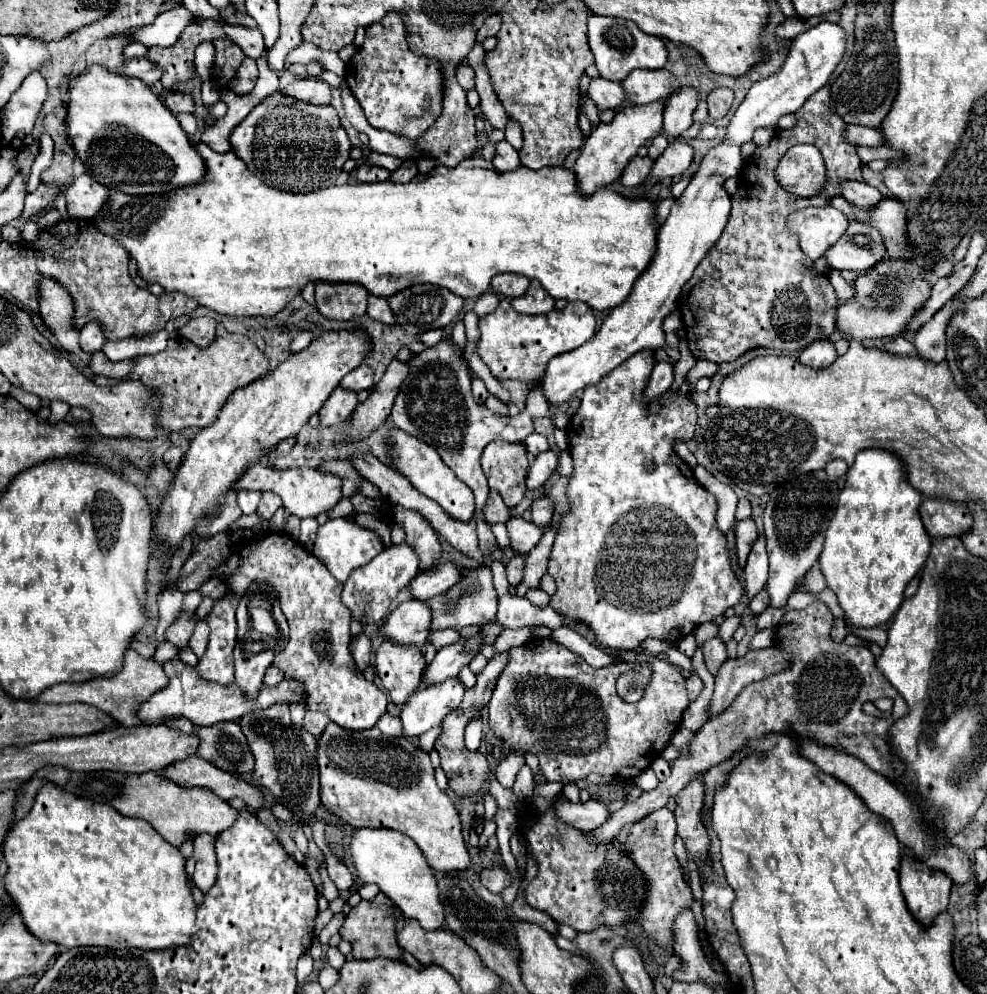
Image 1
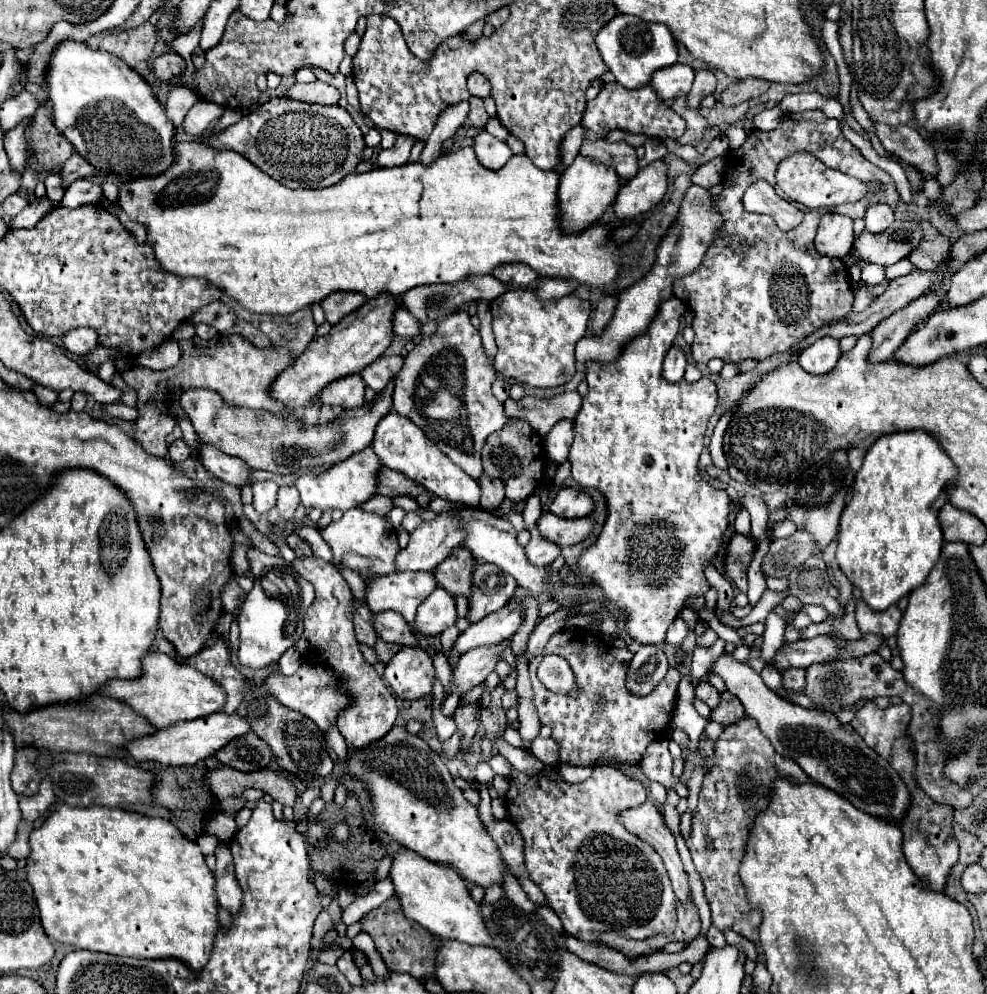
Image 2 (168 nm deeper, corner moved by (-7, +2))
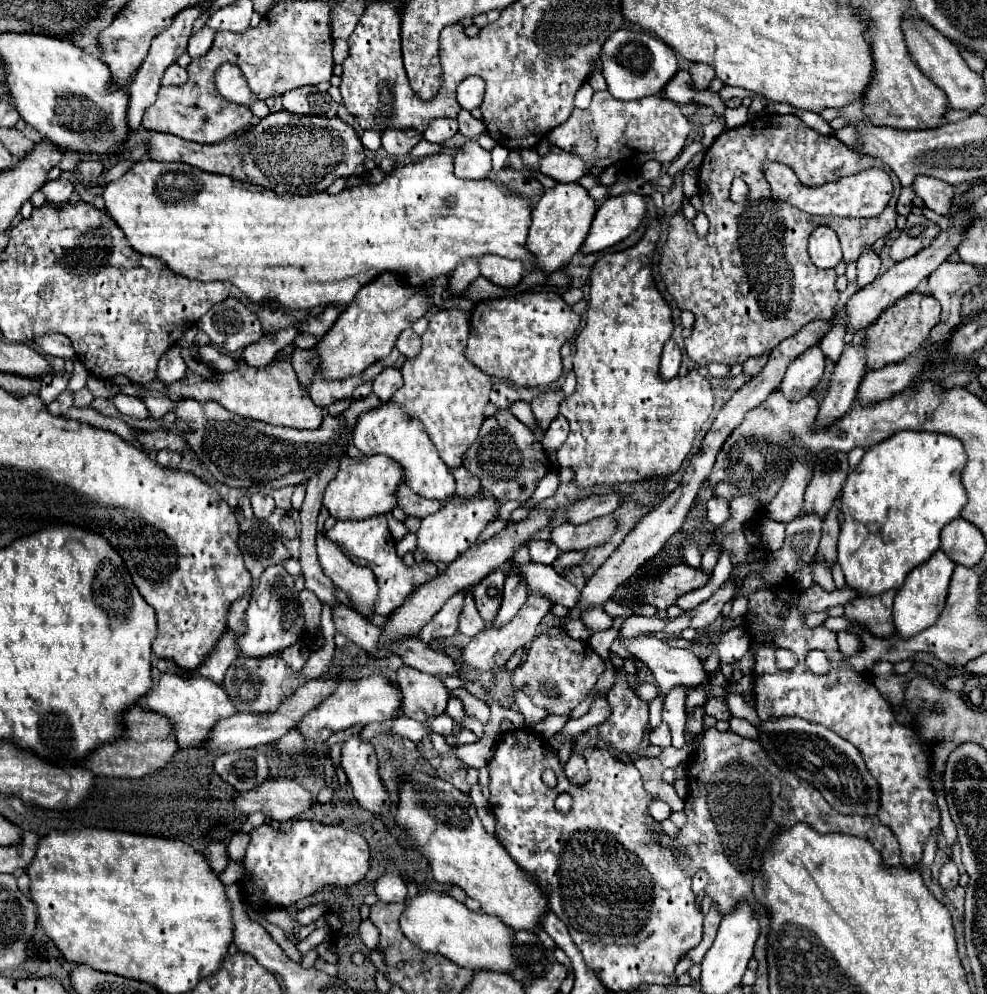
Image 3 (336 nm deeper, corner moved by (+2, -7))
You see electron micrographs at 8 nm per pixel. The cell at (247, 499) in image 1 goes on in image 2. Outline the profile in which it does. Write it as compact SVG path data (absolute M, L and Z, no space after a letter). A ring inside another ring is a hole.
M274 481L252 483L252 493L254 493L252 507L258 513L268 513L276 505L276 491L278 491L278 485Z

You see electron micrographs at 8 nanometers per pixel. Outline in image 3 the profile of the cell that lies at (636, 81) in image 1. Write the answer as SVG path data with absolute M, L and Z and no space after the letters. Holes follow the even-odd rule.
M679 70L673 80L665 86L663 90L663 96L673 100L675 104L689 104L689 102L697 102L697 104L705 104L705 106L711 106L715 110L715 114L723 116L725 114L725 104L723 100L719 98L719 94L711 92L709 88L705 90L697 90L693 86L693 78L687 70Z

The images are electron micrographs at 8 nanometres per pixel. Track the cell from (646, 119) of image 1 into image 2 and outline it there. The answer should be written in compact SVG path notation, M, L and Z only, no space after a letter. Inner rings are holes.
M578 155L574 159L574 163L562 173L560 187L558 187L558 201L562 207L560 211L562 211L564 231L568 229L568 231L576 233L576 231L582 231L582 227L586 227L586 225L596 223L602 217L602 213L606 211L606 207L616 199L618 189L620 189L618 173L612 167Z

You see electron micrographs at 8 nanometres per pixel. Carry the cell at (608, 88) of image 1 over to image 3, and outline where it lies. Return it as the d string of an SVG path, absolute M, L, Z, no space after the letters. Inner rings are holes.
M595 92L587 110L575 108L565 124L555 126L545 140L565 152L577 154L591 168L589 176L599 176L607 166L631 156L639 160L633 162L633 168L647 160L657 160L661 164L673 162L681 154L689 132L691 124L673 100L649 96L633 102L619 102L609 92Z

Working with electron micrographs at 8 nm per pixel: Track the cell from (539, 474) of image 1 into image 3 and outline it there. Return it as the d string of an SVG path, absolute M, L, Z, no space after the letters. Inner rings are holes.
M557 414L555 420L549 424L549 428L545 430L545 438L543 438L543 448L547 452L553 452L553 450L559 450L563 440L567 438L567 432L569 432L569 424L567 424L567 418L563 414Z

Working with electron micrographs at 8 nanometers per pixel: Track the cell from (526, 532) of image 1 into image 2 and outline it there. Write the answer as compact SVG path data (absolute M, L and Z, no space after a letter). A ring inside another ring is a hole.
M542 513L538 519L538 531L542 539L556 543L558 547L574 545L588 537L590 529L594 525L594 517L582 517L582 519L562 519L552 513Z

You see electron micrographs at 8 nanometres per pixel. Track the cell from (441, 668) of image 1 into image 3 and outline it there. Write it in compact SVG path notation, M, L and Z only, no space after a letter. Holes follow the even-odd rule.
M515 568L505 572L503 604L501 604L501 610L499 610L499 614L495 616L495 620L491 624L493 626L507 624L519 612L519 608L525 604L527 596L529 596L529 590L527 590L527 584L523 582L523 576Z

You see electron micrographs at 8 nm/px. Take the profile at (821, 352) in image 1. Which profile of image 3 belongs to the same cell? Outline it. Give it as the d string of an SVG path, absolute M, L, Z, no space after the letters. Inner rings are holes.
M811 346L789 364L779 384L779 390L785 394L787 400L801 400L803 396L815 390L815 386L823 376L823 368L825 368L825 356L821 348Z

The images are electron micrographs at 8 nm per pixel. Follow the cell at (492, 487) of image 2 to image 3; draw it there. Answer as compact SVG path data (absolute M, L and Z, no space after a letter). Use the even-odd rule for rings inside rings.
M465 466L461 468L451 468L451 474L455 476L455 494L459 498L473 498L479 490L481 490L481 484L479 484L479 478L473 476L471 472L467 472Z

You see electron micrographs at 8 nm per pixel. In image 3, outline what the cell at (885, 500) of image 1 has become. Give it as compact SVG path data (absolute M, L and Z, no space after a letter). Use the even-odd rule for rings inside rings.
M903 430L865 452L841 496L845 524L837 550L847 586L861 596L901 588L911 568L939 550L943 526L959 518L967 504L961 484L965 464L967 454L961 440L939 432Z

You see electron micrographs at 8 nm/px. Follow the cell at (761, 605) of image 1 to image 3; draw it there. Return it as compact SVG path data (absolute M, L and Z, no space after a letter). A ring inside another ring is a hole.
M819 584L807 588L807 590L801 590L801 598L799 598L799 608L809 614L809 612L817 612L817 610L827 610L831 606L837 606L837 604L847 604L851 602L853 598L857 598L857 590L845 586L845 588L835 588L833 592L825 592Z

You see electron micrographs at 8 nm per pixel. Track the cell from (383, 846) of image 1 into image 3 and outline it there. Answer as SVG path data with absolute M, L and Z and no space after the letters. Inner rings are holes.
M427 888L421 890L413 900L407 900L405 912L401 916L401 930L421 950L437 952L461 968L507 974L517 964L517 958L513 956L513 928L509 928L499 916L471 912L455 898L437 890Z

